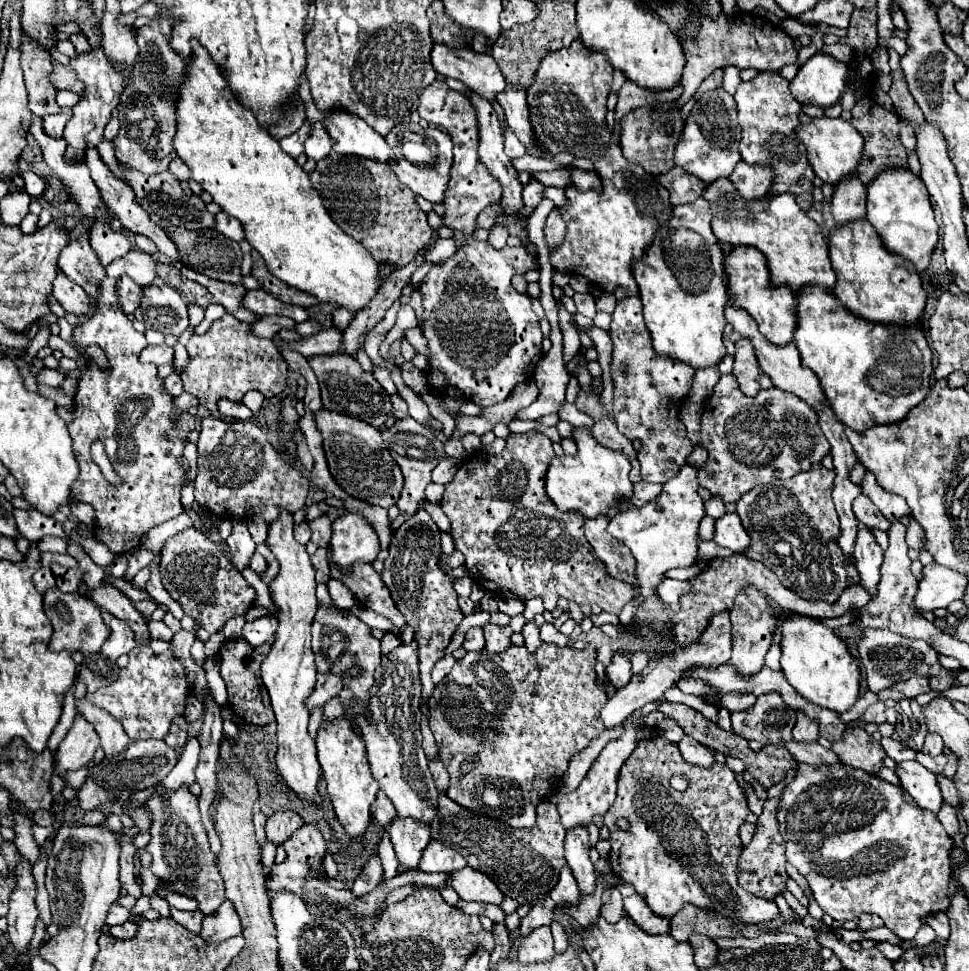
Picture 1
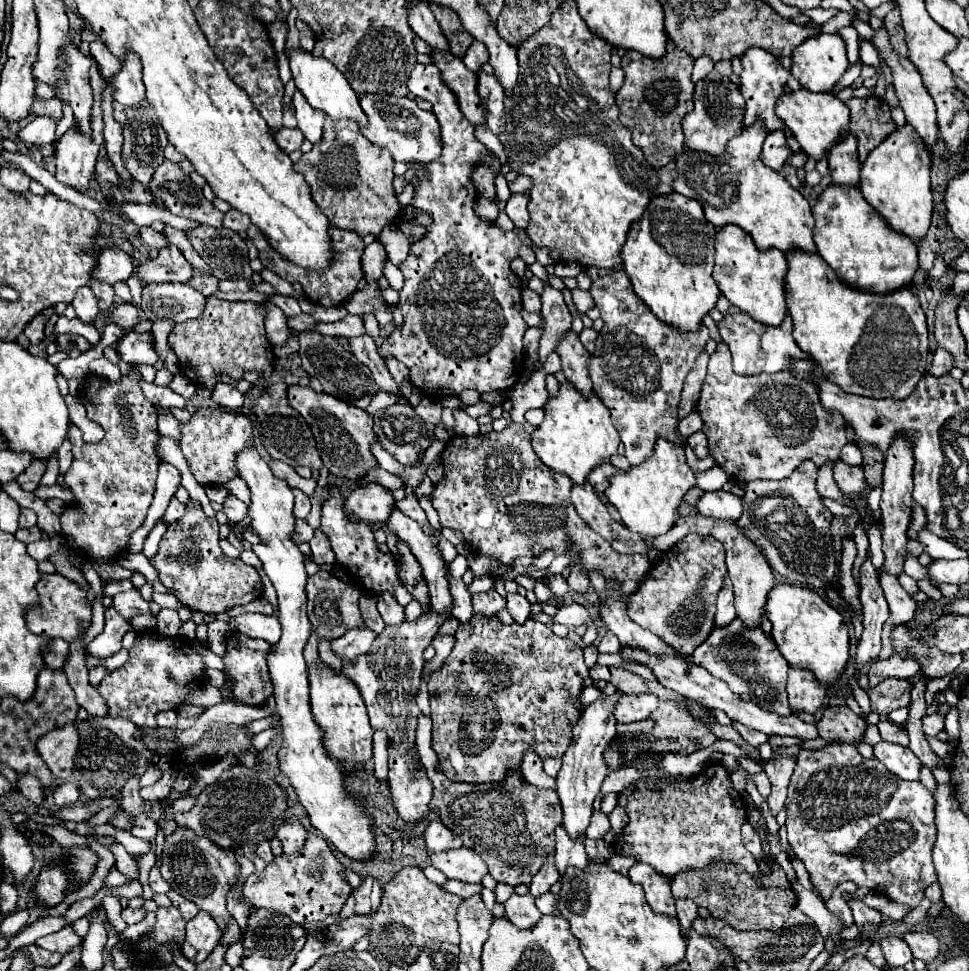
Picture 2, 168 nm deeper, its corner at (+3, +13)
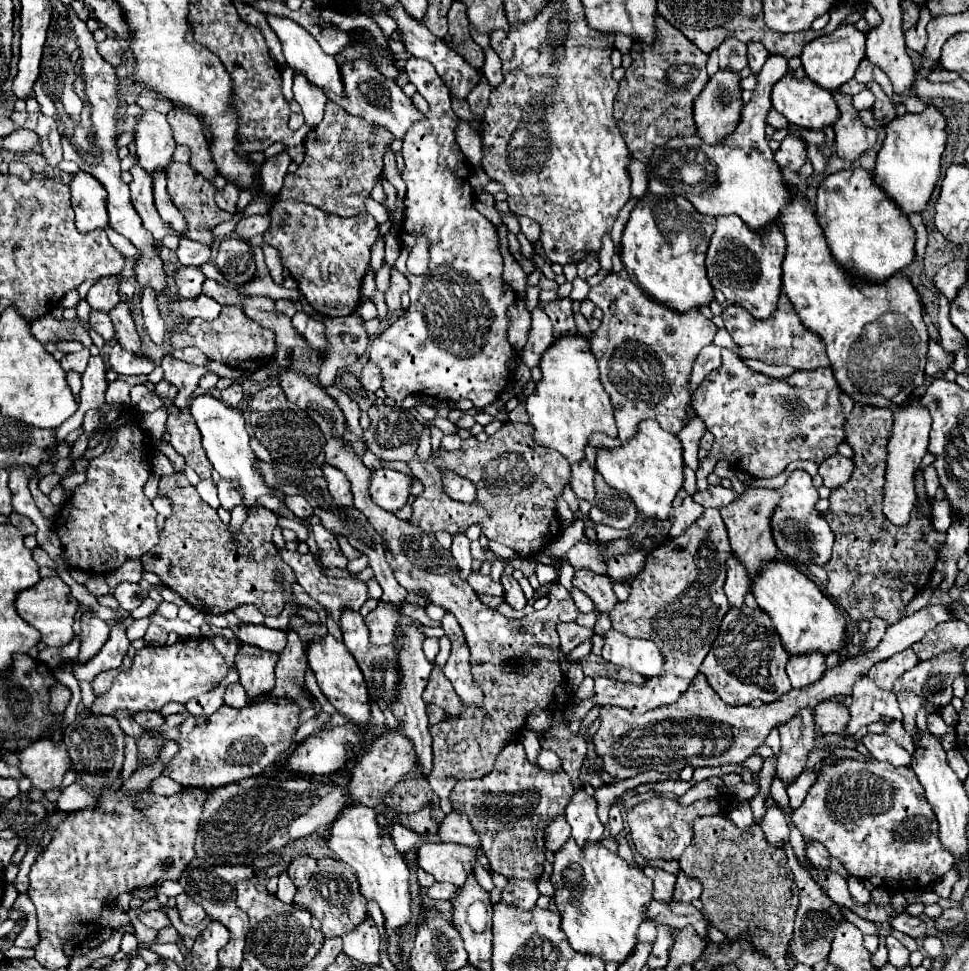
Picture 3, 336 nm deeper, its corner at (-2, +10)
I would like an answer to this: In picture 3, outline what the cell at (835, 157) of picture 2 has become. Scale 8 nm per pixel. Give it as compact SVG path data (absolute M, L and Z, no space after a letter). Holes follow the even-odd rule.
M839 91L833 93L835 95L835 101L839 105L839 111L841 111L841 117L837 121L835 127L835 155L843 161L849 161L849 163L857 163L857 159L869 149L875 145L877 141L877 131L873 131L871 127L867 127L853 103L851 103L851 97L847 95L841 95Z

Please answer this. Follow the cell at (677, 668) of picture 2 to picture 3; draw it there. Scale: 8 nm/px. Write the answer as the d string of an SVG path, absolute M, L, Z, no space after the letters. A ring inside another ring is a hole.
M609 631L605 635L603 659L615 667L631 669L643 677L655 677L661 673L665 659L661 649L647 639L631 639L619 631Z

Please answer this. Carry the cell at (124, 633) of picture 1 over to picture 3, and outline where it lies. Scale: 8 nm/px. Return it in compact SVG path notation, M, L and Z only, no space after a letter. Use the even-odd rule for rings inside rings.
M111 625L111 635L103 645L103 649L91 661L83 665L73 665L75 677L79 681L93 681L95 675L119 667L123 663L127 649L129 649L129 639L125 635L125 625Z

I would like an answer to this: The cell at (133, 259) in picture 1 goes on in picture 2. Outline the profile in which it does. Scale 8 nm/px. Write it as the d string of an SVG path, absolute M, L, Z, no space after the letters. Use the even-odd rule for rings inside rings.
M104 250L98 258L96 270L92 270L92 278L116 284L120 280L128 280L132 274L132 258L124 250Z

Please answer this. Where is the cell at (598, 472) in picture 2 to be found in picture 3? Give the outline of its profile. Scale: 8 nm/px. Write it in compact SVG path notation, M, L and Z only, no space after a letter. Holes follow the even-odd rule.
M599 473L594 476L594 484L597 489L597 497L589 513L593 523L609 525L613 529L629 529L637 517L637 509L629 501L629 497L625 497L623 493L613 493L613 489L605 485Z

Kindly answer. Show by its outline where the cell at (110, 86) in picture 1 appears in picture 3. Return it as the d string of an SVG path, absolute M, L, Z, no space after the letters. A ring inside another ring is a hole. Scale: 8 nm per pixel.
M77 171L69 183L71 203L77 217L77 229L89 233L97 227L107 227L107 193L105 187L89 173Z

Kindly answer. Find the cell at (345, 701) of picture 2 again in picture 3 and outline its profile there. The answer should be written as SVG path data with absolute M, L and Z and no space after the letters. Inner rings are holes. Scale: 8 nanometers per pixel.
M331 635L323 637L323 639L315 639L309 647L307 647L307 661L311 671L315 673L315 679L321 687L321 693L327 697L327 701L353 725L357 725L359 729L367 729L369 727L369 719L371 719L371 705L369 705L369 695L367 695L367 683L363 679L363 673L359 669L359 665L353 661L353 657L349 655L349 651L345 649L345 645L337 639L333 639Z

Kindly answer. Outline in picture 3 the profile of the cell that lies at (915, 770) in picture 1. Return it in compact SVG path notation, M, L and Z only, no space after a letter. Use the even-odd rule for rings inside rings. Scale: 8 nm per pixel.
M867 733L863 737L863 745L869 749L871 757L875 757L877 761L887 761L895 767L909 767L911 765L911 755L903 747L899 747L895 741L885 737L885 733L883 735Z

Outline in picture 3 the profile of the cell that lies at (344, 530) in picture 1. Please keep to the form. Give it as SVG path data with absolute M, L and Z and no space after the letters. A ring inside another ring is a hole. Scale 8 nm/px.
M379 469L379 471L371 473L369 495L371 495L373 503L395 513L407 503L409 487L411 487L409 475L393 471L393 469Z

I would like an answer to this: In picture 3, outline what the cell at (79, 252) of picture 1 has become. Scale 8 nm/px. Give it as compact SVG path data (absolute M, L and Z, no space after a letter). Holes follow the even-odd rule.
M119 301L111 311L109 311L109 319L113 321L115 327L115 335L121 341L121 345L125 345L125 349L133 351L133 353L141 353L139 349L139 335L135 331L133 319L131 319L131 309L125 301Z

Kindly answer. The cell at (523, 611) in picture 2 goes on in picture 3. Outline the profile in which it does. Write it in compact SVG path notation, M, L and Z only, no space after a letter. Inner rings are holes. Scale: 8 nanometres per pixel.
M503 575L503 577L501 577L501 585L503 585L503 589L505 589L505 603L507 603L511 609L519 611L519 609L523 609L523 607L527 605L527 599L525 599L523 591L521 591L519 583L517 583L513 577Z

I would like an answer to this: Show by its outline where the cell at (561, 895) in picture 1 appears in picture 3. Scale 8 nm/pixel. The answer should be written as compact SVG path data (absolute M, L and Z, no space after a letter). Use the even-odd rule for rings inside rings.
M575 791L565 809L565 819L571 825L571 837L577 841L579 847L595 843L603 837L605 827L599 823L595 809L595 799L589 797L585 791Z

